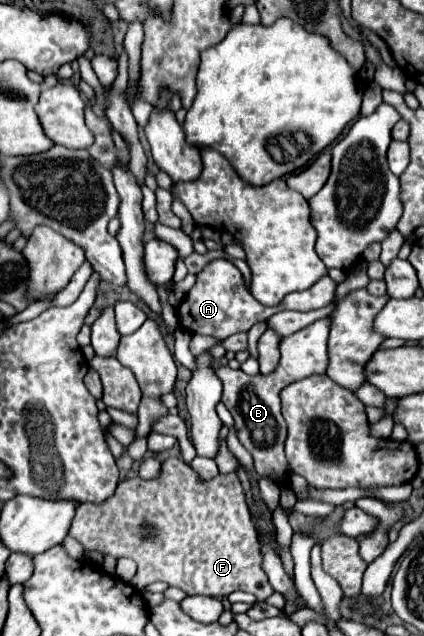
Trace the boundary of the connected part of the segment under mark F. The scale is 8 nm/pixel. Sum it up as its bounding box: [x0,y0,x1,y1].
[69,458,275,600]

